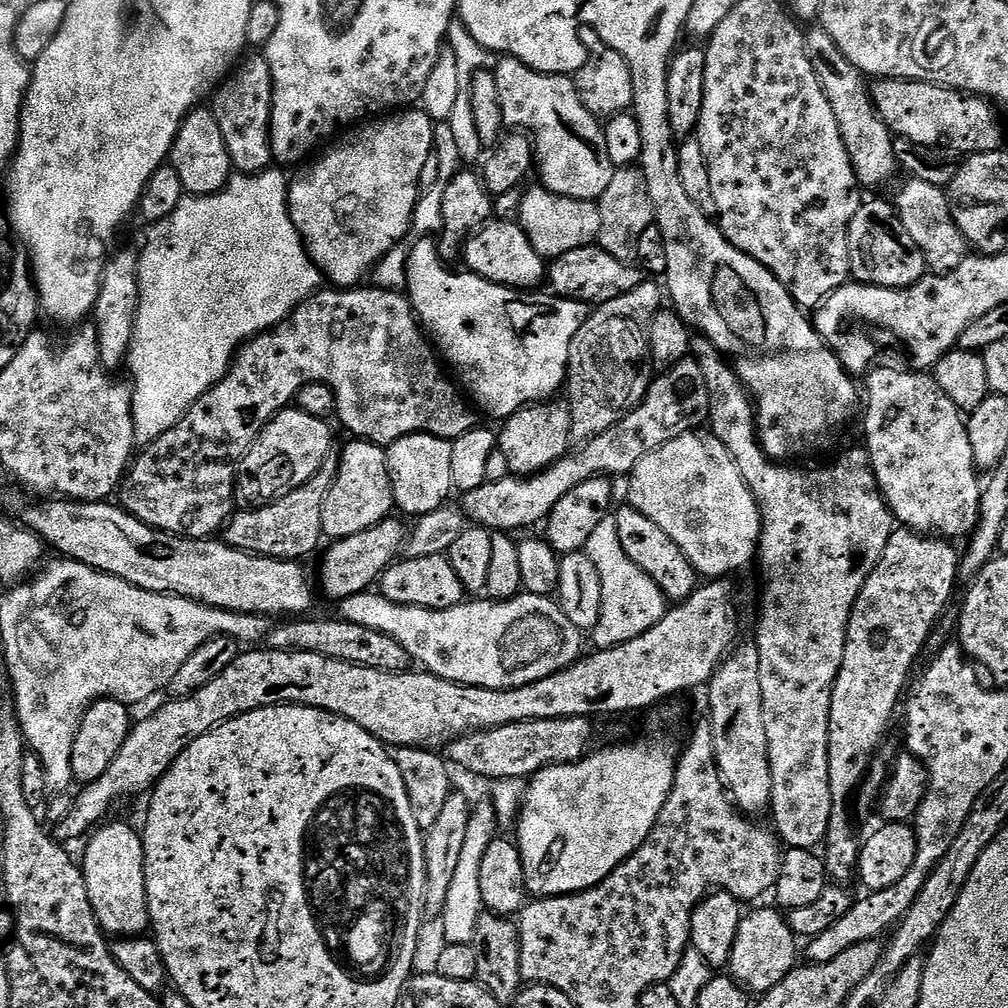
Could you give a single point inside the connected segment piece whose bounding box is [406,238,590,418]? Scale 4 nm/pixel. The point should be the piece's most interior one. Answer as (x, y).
(510, 351)

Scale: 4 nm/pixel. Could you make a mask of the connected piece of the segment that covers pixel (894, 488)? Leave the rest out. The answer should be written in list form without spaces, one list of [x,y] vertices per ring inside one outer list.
[[[876,368],[872,373],[869,371],[868,376],[868,409],[864,412],[864,441],[863,447],[868,453],[868,463],[872,466],[872,473],[880,487],[880,493],[884,495],[884,501],[888,504],[888,508],[892,511],[893,517],[897,521],[900,520],[905,529],[908,530],[928,530],[924,528],[937,528],[949,541],[963,541],[972,535],[976,528],[976,523],[980,517],[980,494],[982,491],[982,480],[976,477],[976,468],[978,462],[974,458],[974,450],[970,446],[970,434],[968,433],[968,425],[965,417],[962,415],[958,406],[954,406],[954,402],[950,402],[950,398],[946,398],[946,394],[942,394],[942,390],[938,386],[935,375],[929,374],[924,370],[911,370],[912,372],[895,372],[892,368]]]

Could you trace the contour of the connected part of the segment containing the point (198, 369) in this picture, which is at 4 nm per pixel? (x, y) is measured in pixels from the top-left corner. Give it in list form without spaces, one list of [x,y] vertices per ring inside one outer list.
[[[275,170],[262,172],[255,176],[236,174],[229,179],[222,191],[216,192],[213,196],[185,199],[159,231],[161,232],[145,246],[144,253],[141,251],[138,256],[140,305],[136,311],[136,326],[132,330],[132,349],[128,352],[127,358],[130,368],[132,364],[132,376],[136,379],[136,384],[131,385],[134,430],[137,441],[144,446],[151,444],[153,440],[157,440],[162,434],[172,429],[192,409],[194,402],[198,402],[198,398],[202,398],[219,380],[228,375],[236,359],[236,353],[245,344],[256,339],[257,336],[263,336],[279,328],[297,308],[307,304],[322,288],[320,285],[322,273],[308,257],[308,252],[304,249],[304,241],[300,239],[298,230],[288,213],[288,184],[283,174]]]

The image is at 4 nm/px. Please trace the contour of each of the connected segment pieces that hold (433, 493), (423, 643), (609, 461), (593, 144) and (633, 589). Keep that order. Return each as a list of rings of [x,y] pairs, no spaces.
[[[415,432],[412,436],[403,436],[401,440],[387,445],[388,473],[392,483],[392,498],[397,509],[400,508],[408,516],[422,518],[434,510],[445,507],[449,503],[448,495],[453,495],[452,479],[450,478],[450,454],[452,446],[440,436],[430,436],[427,432]]]
[[[369,590],[339,601],[335,605],[335,615],[339,619],[348,620],[354,626],[369,628],[394,638],[394,642],[398,642],[398,646],[402,646],[402,650],[406,650],[415,663],[416,660],[420,663],[417,665],[421,669],[443,680],[470,688],[492,688],[496,692],[521,688],[548,678],[555,672],[561,672],[581,659],[582,633],[574,626],[574,622],[570,622],[570,618],[566,618],[566,614],[552,596],[535,596],[521,591],[519,596],[503,602],[480,599],[477,604],[461,602],[446,610],[430,610],[415,608],[413,604],[398,604],[379,591]]]
[[[689,358],[678,362],[673,368],[667,369],[663,374],[657,375],[653,379],[652,385],[648,388],[648,393],[644,395],[644,401],[637,406],[633,412],[627,412],[618,423],[610,426],[601,436],[591,437],[580,449],[569,451],[555,464],[534,476],[521,478],[515,474],[510,474],[498,482],[489,484],[485,482],[478,486],[478,490],[470,490],[463,493],[462,503],[463,511],[466,513],[469,521],[475,522],[481,528],[495,530],[498,532],[515,533],[515,528],[528,528],[531,524],[547,521],[552,515],[554,506],[566,494],[577,488],[579,484],[585,484],[588,480],[597,478],[621,478],[627,477],[654,450],[658,450],[662,445],[678,438],[687,432],[697,431],[701,426],[708,424],[708,411],[710,410],[710,394],[706,390],[706,378],[702,378],[700,363],[694,358]]]
[[[511,58],[501,59],[494,71],[504,123],[530,134],[534,164],[538,172],[540,168],[539,183],[556,196],[599,201],[618,168],[610,162],[601,121],[586,110],[575,79],[568,74],[536,72]]]
[[[605,518],[598,522],[594,534],[590,534],[586,551],[602,578],[602,614],[594,629],[597,649],[613,648],[630,642],[664,617],[666,597],[659,586],[628,557],[626,550],[622,550],[615,519]]]

